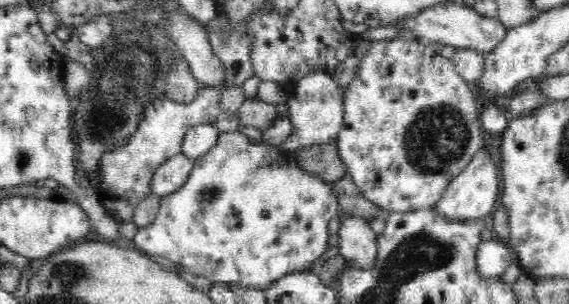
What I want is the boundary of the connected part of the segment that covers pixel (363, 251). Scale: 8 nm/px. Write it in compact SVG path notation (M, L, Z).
M339 214L339 255L360 268L370 268L377 257L378 234L360 216Z

